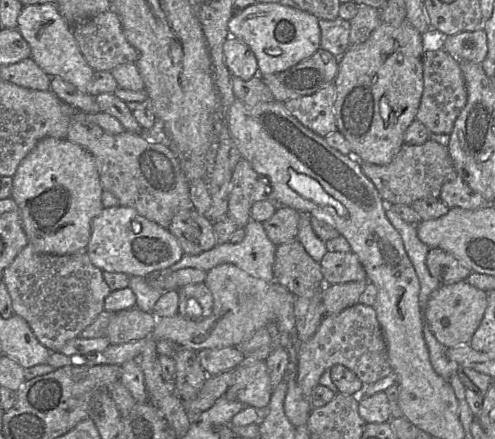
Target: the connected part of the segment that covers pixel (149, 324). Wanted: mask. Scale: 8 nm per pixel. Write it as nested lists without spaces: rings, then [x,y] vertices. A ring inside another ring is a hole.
[[[137,307],[117,312],[111,319],[106,337],[111,344],[120,344],[148,337],[157,325],[153,313]]]

